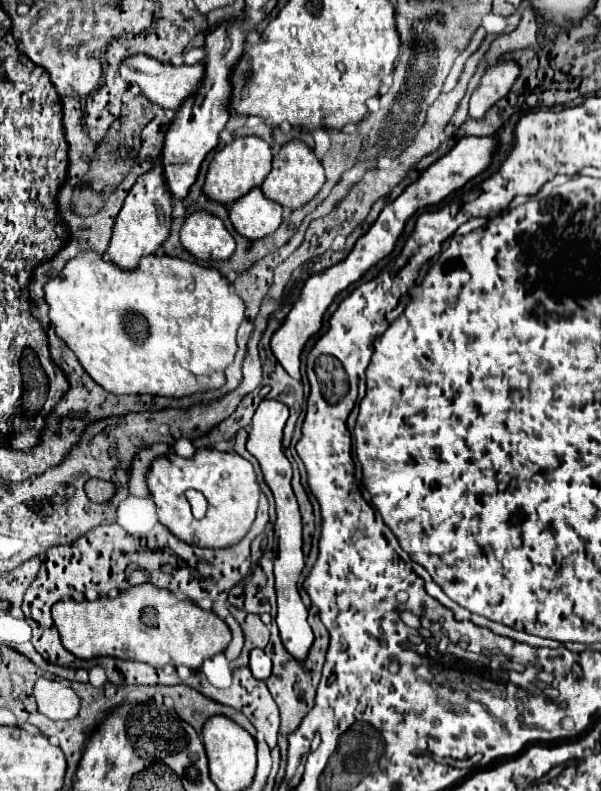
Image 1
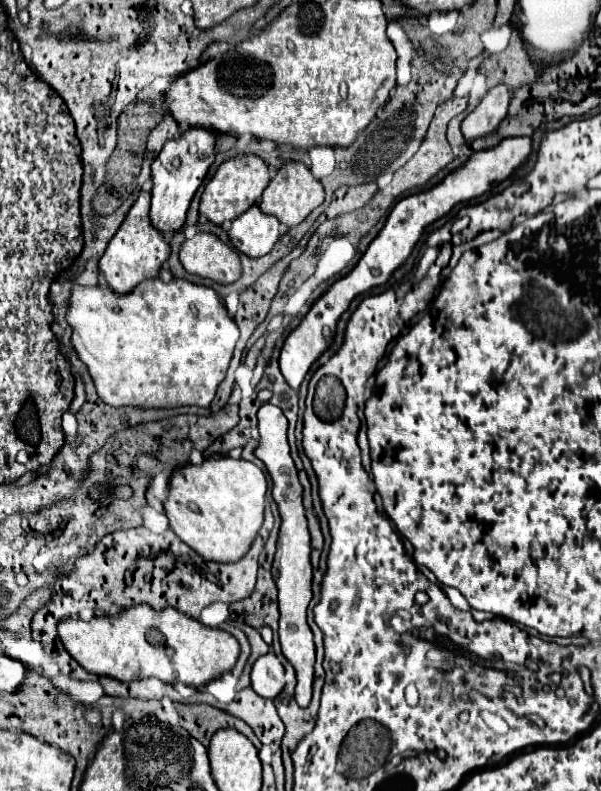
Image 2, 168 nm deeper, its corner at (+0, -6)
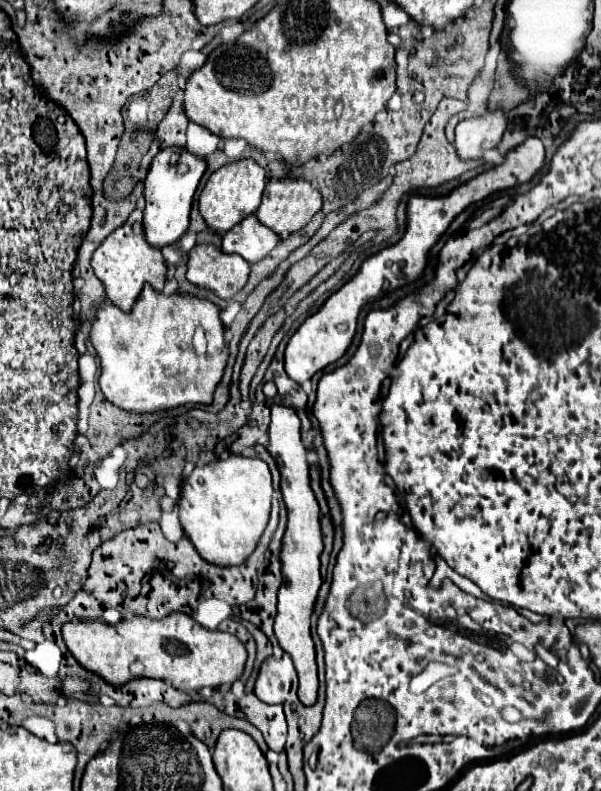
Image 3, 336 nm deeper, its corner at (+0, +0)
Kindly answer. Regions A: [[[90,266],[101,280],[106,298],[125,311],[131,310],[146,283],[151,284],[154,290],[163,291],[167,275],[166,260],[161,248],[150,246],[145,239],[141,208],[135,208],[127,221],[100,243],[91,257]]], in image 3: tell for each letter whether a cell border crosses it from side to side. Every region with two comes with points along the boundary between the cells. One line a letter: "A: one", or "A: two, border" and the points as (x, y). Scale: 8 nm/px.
A: one

